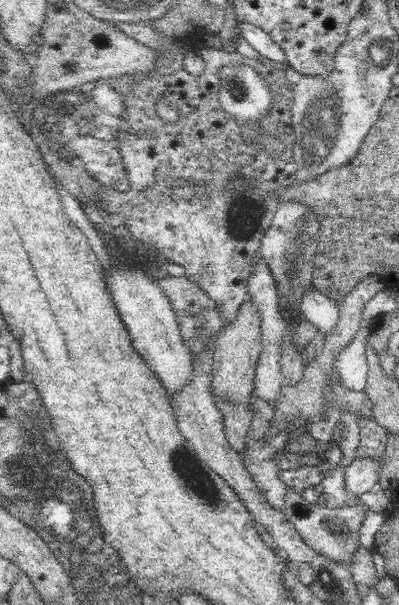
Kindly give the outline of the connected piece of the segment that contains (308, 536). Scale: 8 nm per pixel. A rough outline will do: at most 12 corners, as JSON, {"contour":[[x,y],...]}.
{"contour":[[288,487],[284,515],[337,563],[361,548],[368,506],[323,507]]}

